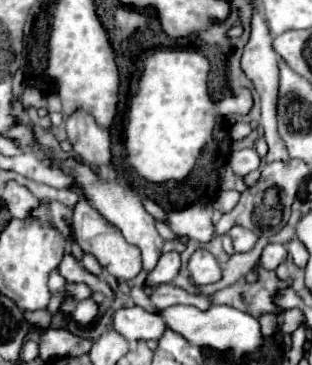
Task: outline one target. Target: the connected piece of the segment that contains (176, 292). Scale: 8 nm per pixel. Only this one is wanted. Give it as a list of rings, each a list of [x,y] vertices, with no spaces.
[[[144,283],[142,289],[158,309],[166,309],[172,305],[194,305],[194,307],[200,307],[204,311],[210,307],[208,295],[190,295],[184,289],[174,287],[172,283],[162,283],[162,285],[154,285],[154,287]]]

